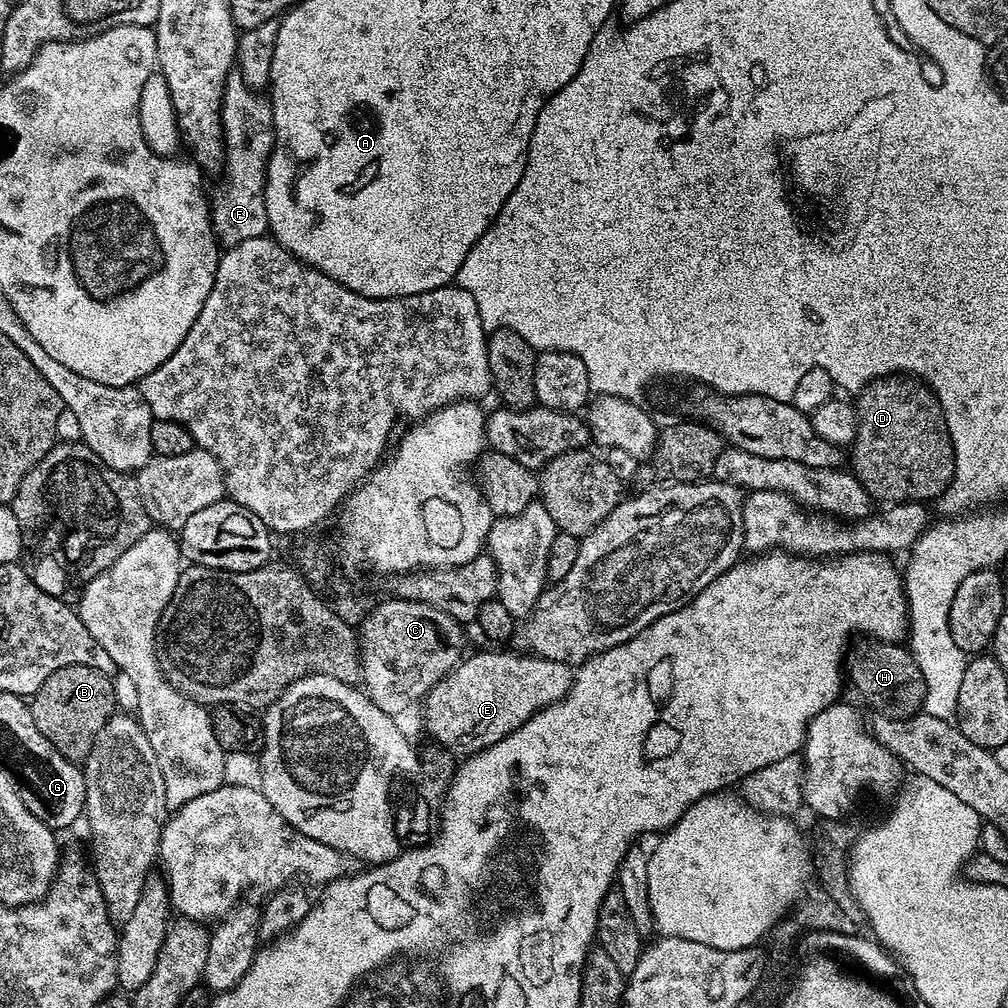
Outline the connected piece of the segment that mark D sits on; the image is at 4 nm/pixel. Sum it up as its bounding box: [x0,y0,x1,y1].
[850,374,956,506]

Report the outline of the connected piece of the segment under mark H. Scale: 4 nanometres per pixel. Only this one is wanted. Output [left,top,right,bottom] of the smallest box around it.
[846,638,926,720]

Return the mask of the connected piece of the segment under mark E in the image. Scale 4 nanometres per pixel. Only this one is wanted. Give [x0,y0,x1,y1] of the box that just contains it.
[422,650,573,758]

